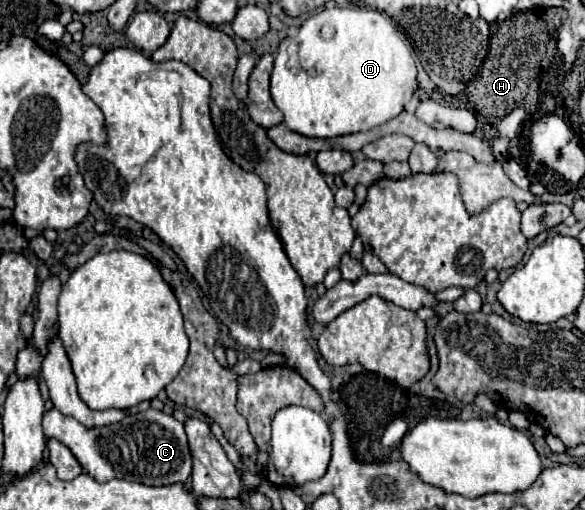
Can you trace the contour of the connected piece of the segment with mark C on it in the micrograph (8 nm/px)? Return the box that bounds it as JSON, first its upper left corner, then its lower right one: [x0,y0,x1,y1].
[42,408,192,486]

